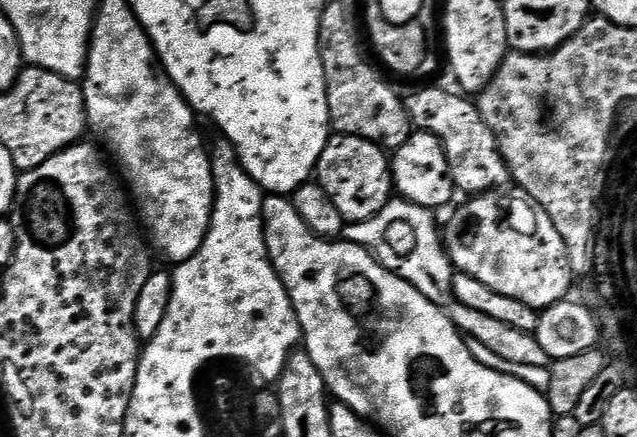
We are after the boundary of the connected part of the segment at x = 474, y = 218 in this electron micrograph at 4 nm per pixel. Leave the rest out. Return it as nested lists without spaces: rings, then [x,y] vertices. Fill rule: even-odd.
[[[521,190],[511,193],[510,208],[506,211],[506,223],[498,223],[494,216],[494,203],[502,199],[503,192],[487,191],[485,195],[475,195],[451,217],[444,225],[444,246],[446,255],[453,263],[455,272],[476,277],[476,281],[488,285],[488,289],[496,289],[496,293],[504,293],[504,297],[516,297],[516,301],[524,301],[524,305],[535,309],[545,309],[563,302],[576,282],[576,276],[568,261],[568,249],[564,249],[564,240],[556,233],[556,225],[552,225],[552,217],[532,197],[527,197]],[[462,223],[478,223],[474,232],[466,231],[462,235]]]

